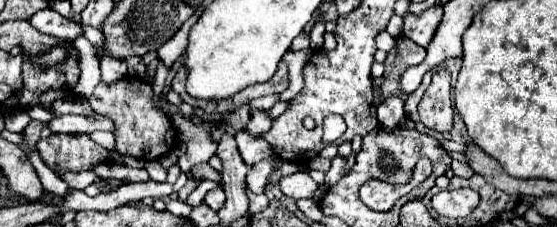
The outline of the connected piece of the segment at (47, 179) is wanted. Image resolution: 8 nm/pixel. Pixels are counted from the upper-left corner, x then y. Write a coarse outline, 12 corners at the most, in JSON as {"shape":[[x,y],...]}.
{"shape":[[28,153],[30,163],[38,171],[44,189],[66,197],[68,187],[52,169],[38,157]]}

